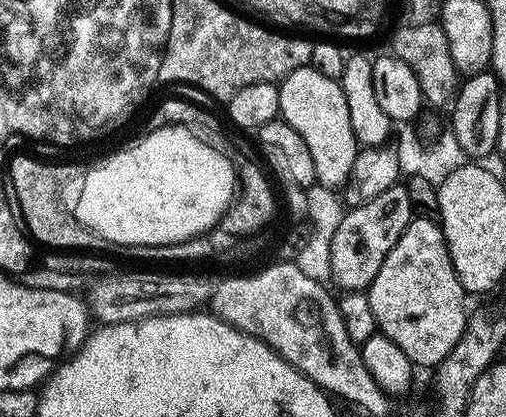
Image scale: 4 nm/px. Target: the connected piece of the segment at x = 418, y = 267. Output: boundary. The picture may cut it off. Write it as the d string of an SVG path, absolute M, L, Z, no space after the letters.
M412 219L365 292L378 331L401 346L415 366L440 364L462 338L469 313L442 227L431 220Z

